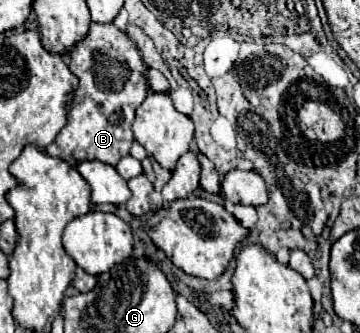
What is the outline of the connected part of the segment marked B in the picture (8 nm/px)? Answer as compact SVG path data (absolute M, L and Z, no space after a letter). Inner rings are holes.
M91 24L83 40L67 52L67 58L69 70L79 78L79 88L73 96L69 122L55 142L47 146L47 154L65 160L71 166L79 166L85 160L99 160L115 166L129 154L135 140L131 124L135 120L137 106L149 92L149 80L145 74L147 66L143 64L131 36L115 24ZM113 56L115 62L119 60L117 64L113 64Z

